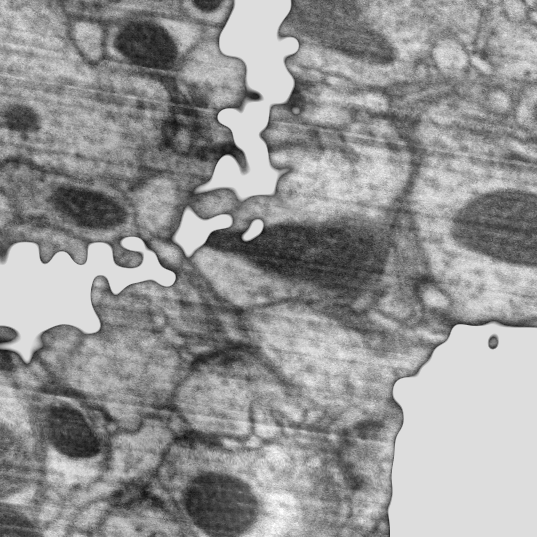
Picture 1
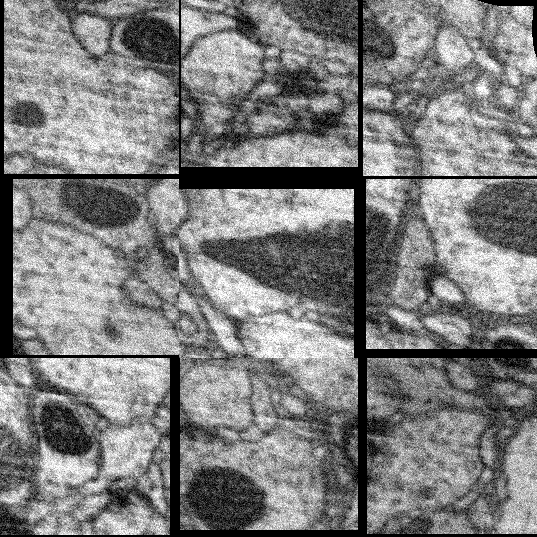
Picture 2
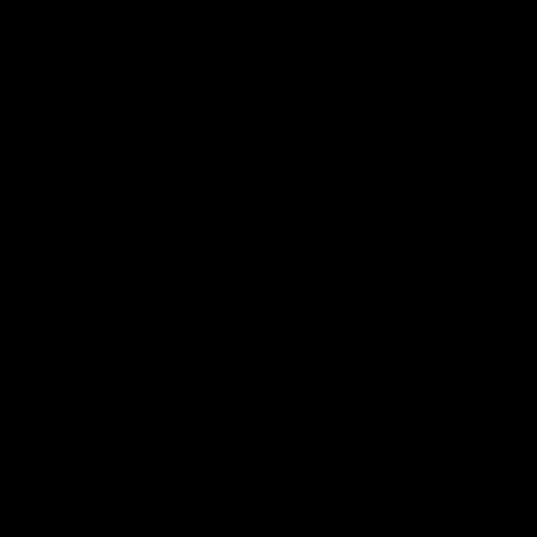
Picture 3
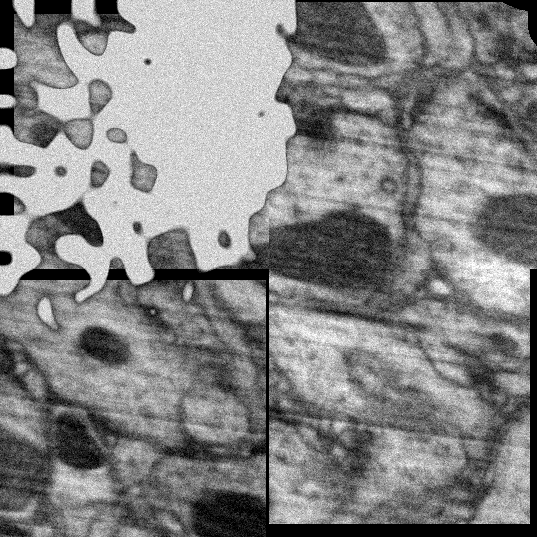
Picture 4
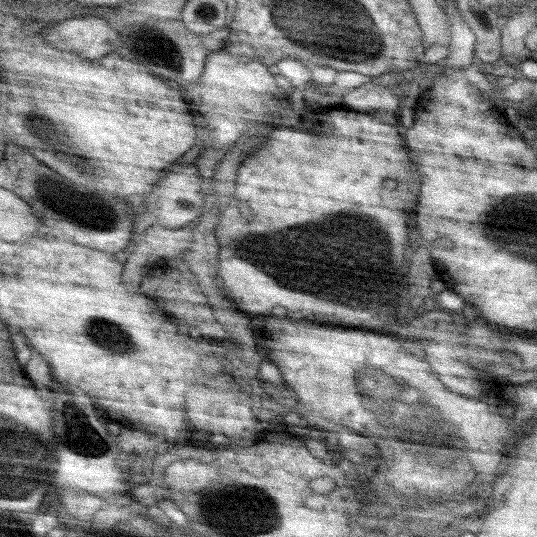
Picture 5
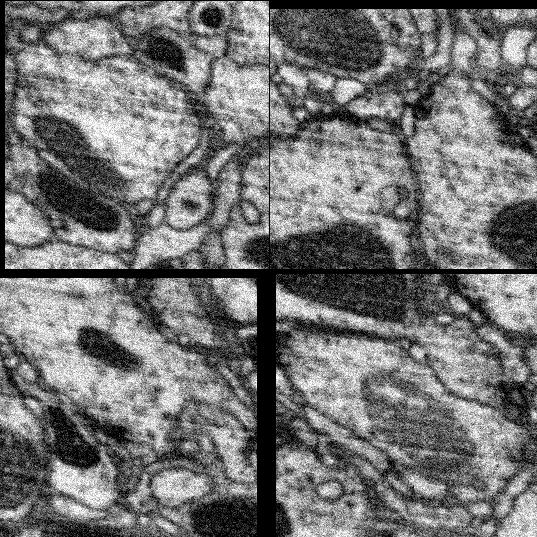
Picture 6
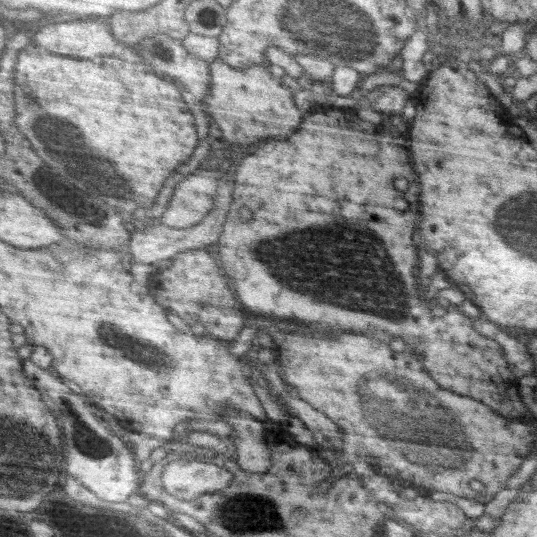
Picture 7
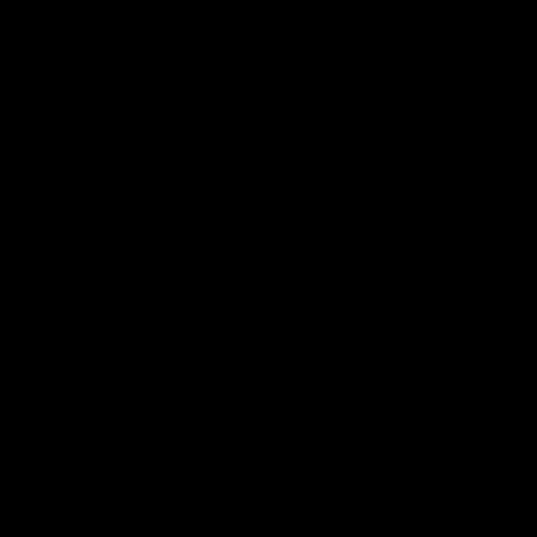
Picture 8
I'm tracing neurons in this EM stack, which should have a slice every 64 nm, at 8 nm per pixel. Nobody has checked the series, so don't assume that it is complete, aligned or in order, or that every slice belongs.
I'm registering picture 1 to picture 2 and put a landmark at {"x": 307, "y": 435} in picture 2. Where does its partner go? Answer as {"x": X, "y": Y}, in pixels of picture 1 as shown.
{"x": 307, "y": 443}

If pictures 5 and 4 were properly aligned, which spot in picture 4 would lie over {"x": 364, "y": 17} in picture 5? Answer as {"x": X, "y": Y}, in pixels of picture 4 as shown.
{"x": 363, "y": 19}

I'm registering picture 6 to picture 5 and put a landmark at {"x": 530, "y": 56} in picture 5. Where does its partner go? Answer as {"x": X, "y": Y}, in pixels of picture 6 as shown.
{"x": 531, "y": 64}

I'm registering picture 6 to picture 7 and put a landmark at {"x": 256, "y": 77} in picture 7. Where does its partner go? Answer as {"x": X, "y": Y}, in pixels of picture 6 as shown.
{"x": 261, "y": 78}

